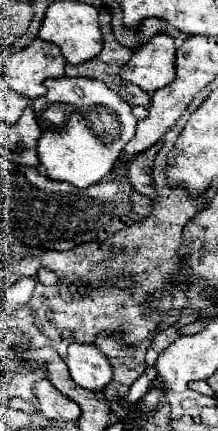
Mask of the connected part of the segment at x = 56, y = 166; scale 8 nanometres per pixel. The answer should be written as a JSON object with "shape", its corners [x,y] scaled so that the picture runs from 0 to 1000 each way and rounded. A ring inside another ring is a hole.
{"shape":[[[229,181],[202,190],[220,213],[193,227],[165,227],[147,237],[147,251],[174,269],[174,283],[193,292],[193,320],[174,329],[174,371],[183,371],[183,394],[211,399],[211,408],[248,418],[294,418],[339,427],[349,436],[404,436],[422,427],[468,422],[514,390],[532,385],[550,353],[569,339],[615,320],[624,311],[624,274],[606,265],[606,251],[468,186],[431,181]]]}

